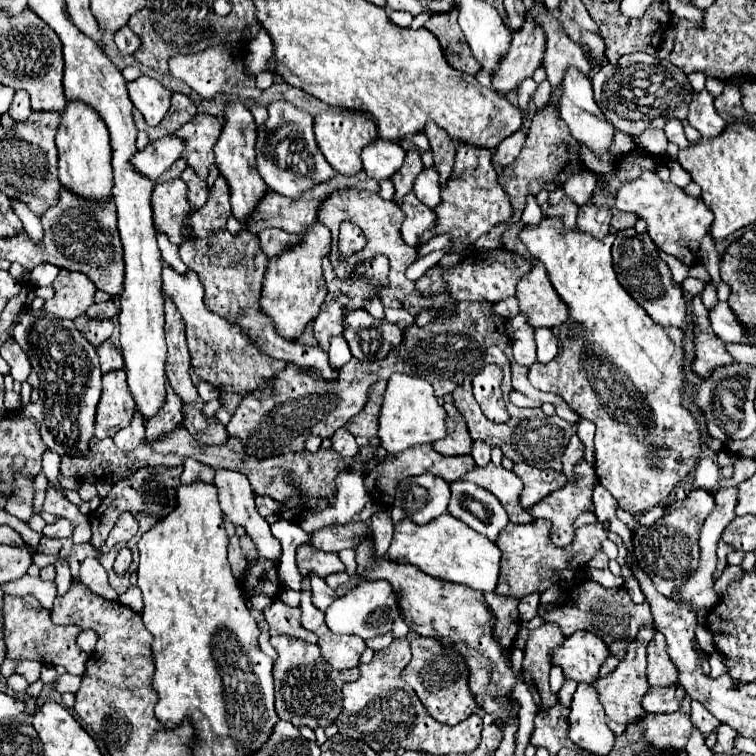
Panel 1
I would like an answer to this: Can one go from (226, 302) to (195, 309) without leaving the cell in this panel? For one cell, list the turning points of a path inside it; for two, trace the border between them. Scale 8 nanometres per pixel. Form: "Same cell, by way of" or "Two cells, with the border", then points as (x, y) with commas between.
Two cells, with the border (200, 280), (205, 289), (204, 303), (207, 305), (207, 308), (211, 312), (218, 314), (221, 318), (236, 323), (240, 327)

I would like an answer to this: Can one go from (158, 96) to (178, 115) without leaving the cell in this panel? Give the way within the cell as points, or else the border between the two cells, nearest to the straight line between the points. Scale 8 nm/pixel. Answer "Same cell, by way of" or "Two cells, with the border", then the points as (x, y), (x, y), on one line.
Two cells, with the border (135, 110), (144, 116), (144, 121), (149, 126), (158, 126), (159, 122), (163, 121), (165, 114), (169, 111), (172, 93)

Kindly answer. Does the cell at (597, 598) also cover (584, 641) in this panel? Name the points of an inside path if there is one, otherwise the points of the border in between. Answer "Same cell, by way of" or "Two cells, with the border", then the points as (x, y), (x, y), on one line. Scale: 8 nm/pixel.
Two cells, with the border (566, 637), (572, 636), (578, 631), (589, 631), (603, 638), (609, 645), (612, 654), (601, 666), (600, 677)

